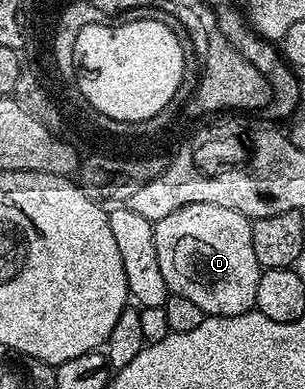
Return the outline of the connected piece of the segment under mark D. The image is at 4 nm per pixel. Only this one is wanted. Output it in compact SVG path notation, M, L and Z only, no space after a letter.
M192 203L154 222L154 234L160 275L164 275L164 283L171 293L184 295L184 299L196 303L196 307L200 307L207 317L231 317L249 313L255 308L256 287L263 268L252 248L251 218L240 215L240 211L232 211L232 207L216 207L216 203Z

